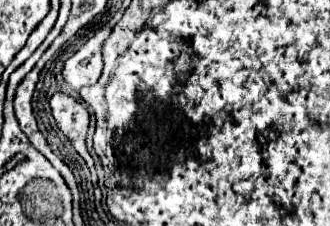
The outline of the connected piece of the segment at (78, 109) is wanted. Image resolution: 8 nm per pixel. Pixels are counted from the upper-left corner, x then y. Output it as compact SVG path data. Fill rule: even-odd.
M54 93L52 99L50 99L50 107L52 107L52 115L54 115L60 131L72 141L76 151L92 167L94 161L92 161L92 157L86 149L86 131L88 131L88 123L90 123L88 109L82 103L78 103L76 99L72 99L70 95L64 95L64 93Z

